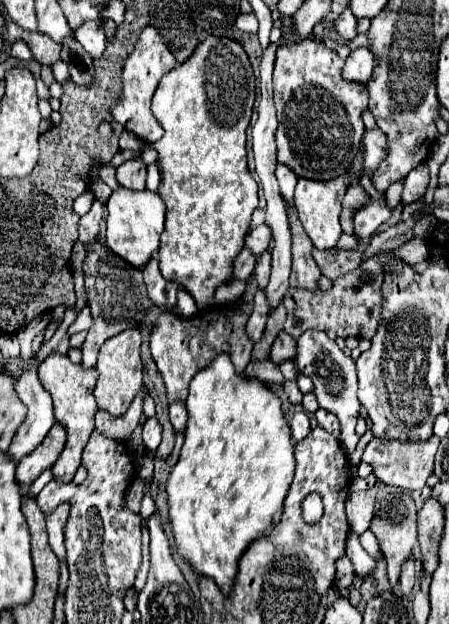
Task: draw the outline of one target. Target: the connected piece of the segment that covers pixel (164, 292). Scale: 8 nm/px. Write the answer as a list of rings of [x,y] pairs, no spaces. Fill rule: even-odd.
[[[152,258],[144,270],[144,282],[146,282],[146,290],[150,292],[150,300],[154,300],[154,306],[174,306],[176,304],[176,292],[178,292],[178,284],[166,280],[160,274],[158,268],[158,258]]]

